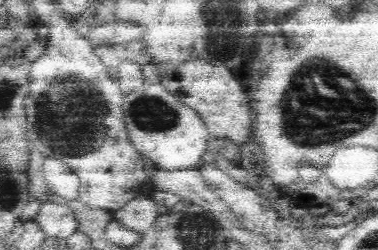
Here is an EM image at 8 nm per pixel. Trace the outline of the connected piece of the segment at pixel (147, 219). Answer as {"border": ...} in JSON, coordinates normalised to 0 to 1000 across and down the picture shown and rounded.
{"border":[[[376,780],[302,848],[302,876],[365,936],[384,932],[415,880],[415,816],[389,780]]]}

